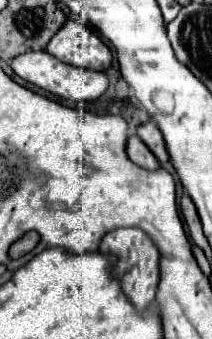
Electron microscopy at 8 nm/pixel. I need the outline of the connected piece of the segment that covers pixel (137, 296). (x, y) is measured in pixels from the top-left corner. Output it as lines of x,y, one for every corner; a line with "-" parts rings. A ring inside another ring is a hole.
117,228
103,236
99,250
105,254
115,254
119,258
115,272
117,272
117,278
121,278
123,292
135,304
135,308
139,310
147,308
149,302
155,300
155,292
159,286
159,258
161,256
153,240
141,228

